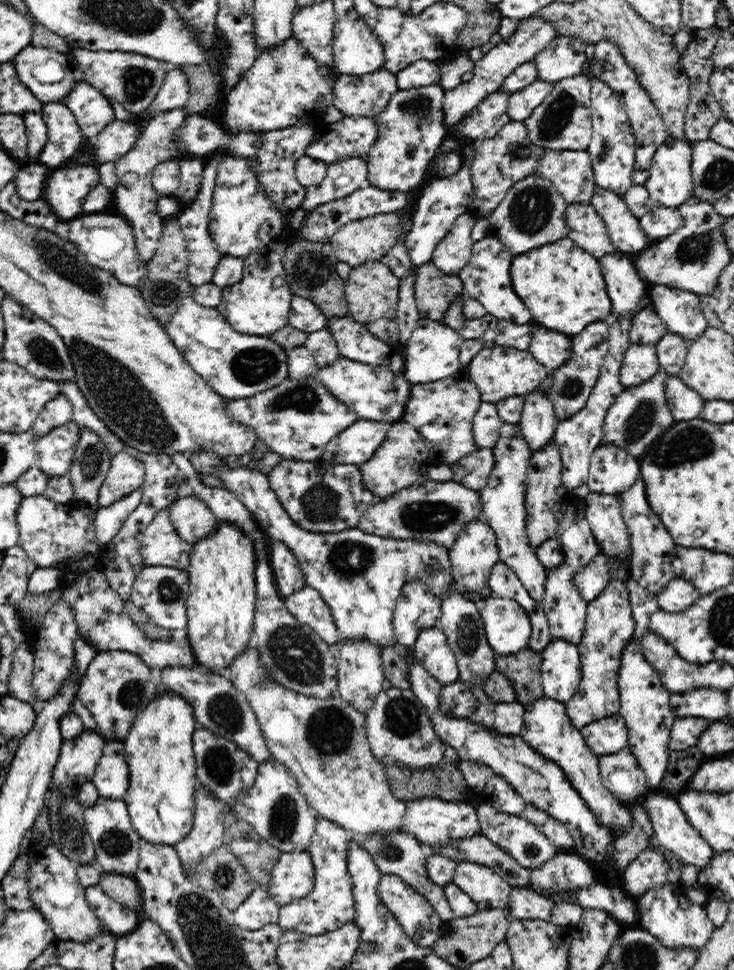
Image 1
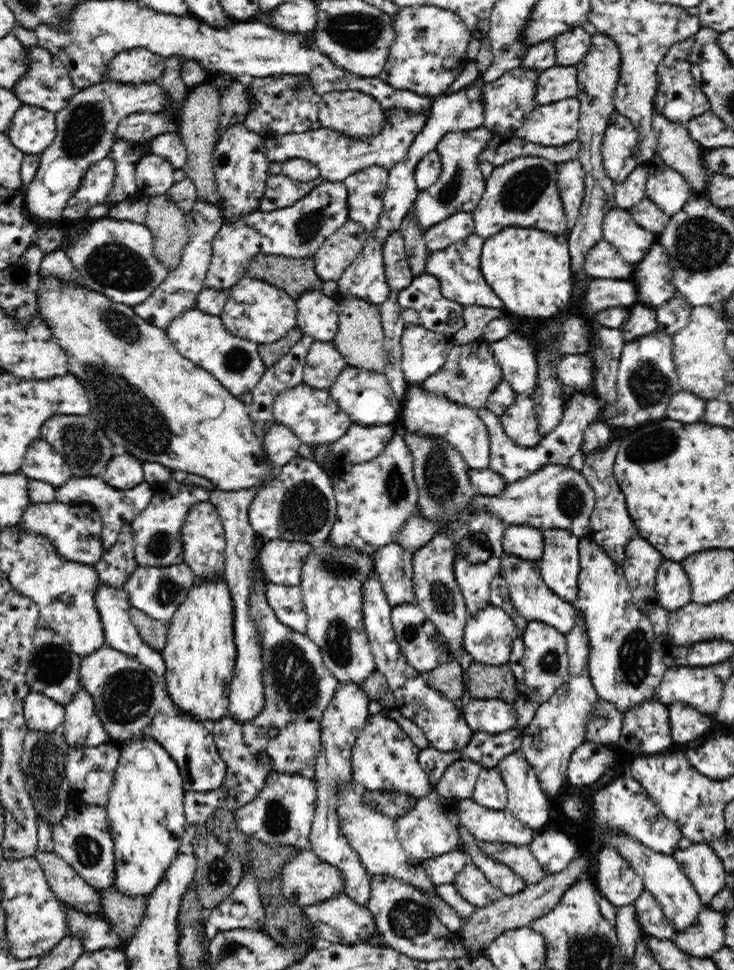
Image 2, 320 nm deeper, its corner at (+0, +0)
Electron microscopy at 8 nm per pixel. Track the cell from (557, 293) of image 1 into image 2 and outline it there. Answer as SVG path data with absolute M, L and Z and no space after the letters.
M506 226L490 233L480 250L482 278L502 301L505 312L542 320L558 316L572 294L572 273L567 235L537 228Z

